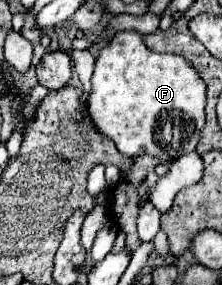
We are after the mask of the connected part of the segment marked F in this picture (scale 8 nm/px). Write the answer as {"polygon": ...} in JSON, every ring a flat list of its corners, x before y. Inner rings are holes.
{"polygon":[[117,32,113,40,99,52,93,72,93,90,89,94,89,116,101,134,111,138,125,156,151,154,161,162,171,162,195,150,199,132,205,124,205,86,193,66,177,54,157,54,147,50,139,32]]}

